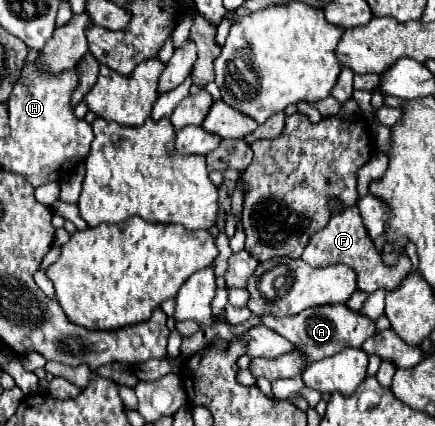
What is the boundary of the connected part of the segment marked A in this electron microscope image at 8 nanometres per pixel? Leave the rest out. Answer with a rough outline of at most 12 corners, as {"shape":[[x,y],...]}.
{"shape":[[346,305],[312,307],[262,323],[320,361],[374,335]]}

